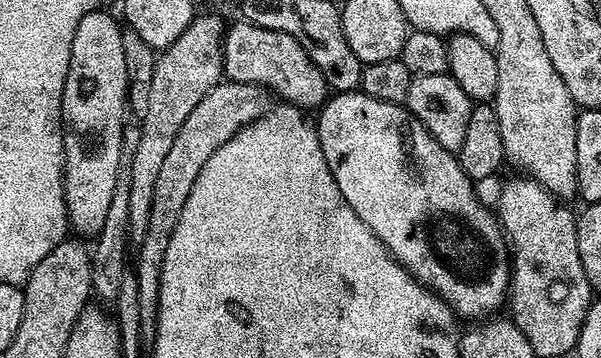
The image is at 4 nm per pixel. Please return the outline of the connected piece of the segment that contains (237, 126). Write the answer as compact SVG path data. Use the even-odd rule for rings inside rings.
M225 79L214 85L206 94L206 98L202 98L202 102L194 106L190 118L186 118L186 122L182 124L182 130L178 130L174 146L170 146L170 154L166 154L166 162L162 162L162 171L158 174L158 186L154 186L154 206L150 210L150 226L148 233L142 237L141 244L144 245L140 248L140 268L138 267L136 272L136 280L140 283L142 334L145 338L155 337L156 334L156 320L160 307L160 271L174 230L178 226L178 218L190 198L190 190L194 190L198 174L202 174L202 166L206 166L206 162L210 162L210 158L222 146L226 146L230 138L234 138L243 128L267 114L273 104L273 93L262 85Z

